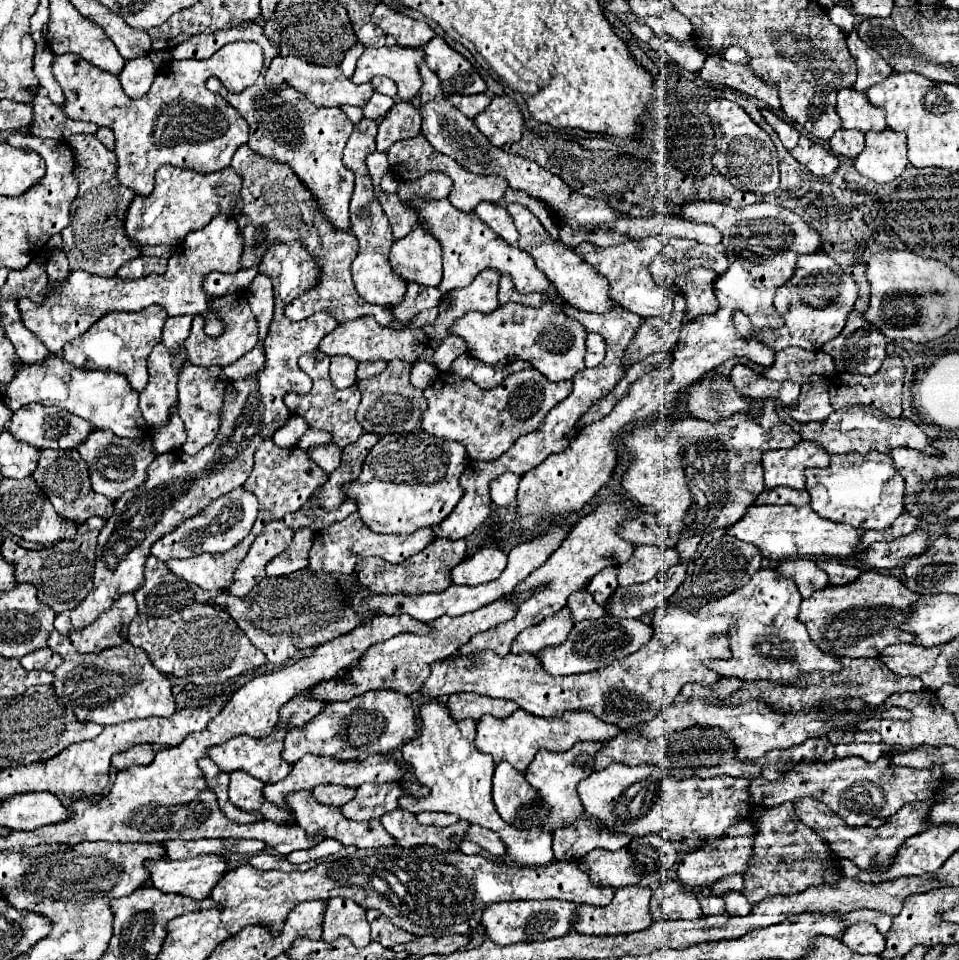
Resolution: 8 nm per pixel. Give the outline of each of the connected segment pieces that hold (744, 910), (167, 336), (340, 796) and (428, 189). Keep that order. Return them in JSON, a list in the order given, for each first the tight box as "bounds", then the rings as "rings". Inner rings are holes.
[{"bounds":[722,892,752,916],"rings":[[[732,892],[732,894],[722,894],[722,900],[726,904],[726,912],[732,914],[732,916],[744,916],[750,912],[752,904],[746,902],[746,896],[740,894],[740,892]]]},{"bounds":[162,314,192,350],"rings":[[[182,314],[182,316],[176,316],[176,318],[170,316],[170,318],[166,320],[166,324],[164,324],[162,342],[164,342],[170,350],[176,350],[176,348],[182,346],[184,340],[188,338],[190,326],[192,326],[192,316],[190,316],[190,314]]]},{"bounds":[313,784,354,806],"rings":[[[334,784],[319,785],[313,790],[314,798],[322,804],[329,806],[342,806],[346,804],[348,800],[354,798],[354,792],[352,788],[346,788],[346,786],[334,786]]]},{"bounds":[396,172,452,206],"rings":[[[428,172],[416,180],[402,180],[396,188],[398,198],[402,204],[412,206],[414,198],[428,198],[428,200],[446,200],[452,192],[452,180],[440,172]]]}]

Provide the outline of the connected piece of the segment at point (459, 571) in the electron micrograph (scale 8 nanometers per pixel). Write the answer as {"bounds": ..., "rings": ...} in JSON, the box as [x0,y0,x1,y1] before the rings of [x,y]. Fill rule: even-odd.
{"bounds":[450,548,506,586],"rings":[[[484,548],[476,552],[472,558],[454,566],[450,576],[454,584],[478,586],[498,578],[504,572],[504,568],[506,568],[506,554],[496,548]]]}

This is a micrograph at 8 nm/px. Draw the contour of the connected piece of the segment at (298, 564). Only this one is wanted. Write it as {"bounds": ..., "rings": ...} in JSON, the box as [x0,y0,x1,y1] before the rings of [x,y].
{"bounds":[266,530,314,576],"rings":[[[298,530],[292,538],[292,544],[274,560],[268,562],[266,574],[268,576],[286,576],[290,572],[302,570],[308,566],[308,552],[312,546],[314,532],[310,530]]]}

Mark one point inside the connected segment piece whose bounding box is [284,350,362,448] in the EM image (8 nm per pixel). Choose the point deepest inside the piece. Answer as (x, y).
(325, 408)

